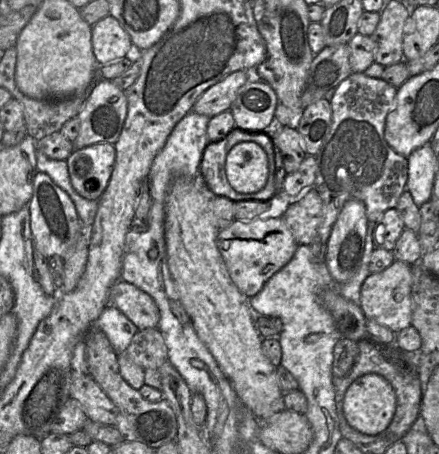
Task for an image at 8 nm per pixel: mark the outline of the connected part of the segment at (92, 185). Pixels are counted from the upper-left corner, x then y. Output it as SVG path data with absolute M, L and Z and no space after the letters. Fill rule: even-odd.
M110 143L73 150L66 160L73 188L85 199L98 200L109 183L115 160L115 146Z

